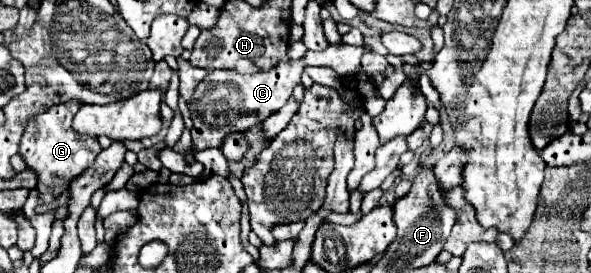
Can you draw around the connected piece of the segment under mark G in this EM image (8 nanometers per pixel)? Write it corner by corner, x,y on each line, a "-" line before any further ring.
65,101
59,105
53,105
45,113
33,117
23,133
19,153
25,157
27,167
35,169
39,175
39,193
43,203
53,201
61,191
67,189
69,181
77,175
81,175
85,169
89,169
95,161
95,157
101,153
101,145
97,137
93,135
81,135
71,127
73,113
77,113
79,103
77,101

